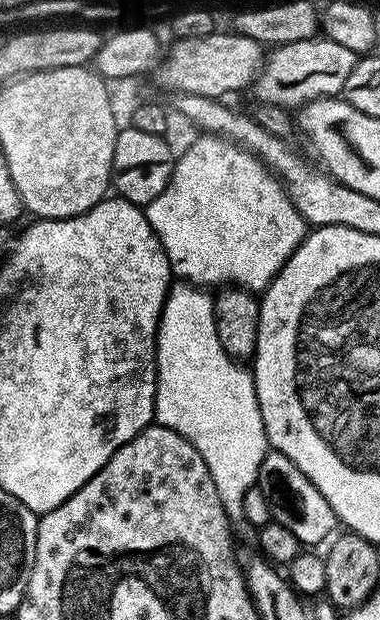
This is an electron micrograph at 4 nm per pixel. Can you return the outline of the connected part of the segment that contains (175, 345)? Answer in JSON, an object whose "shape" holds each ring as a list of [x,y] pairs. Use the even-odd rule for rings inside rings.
{"shape":[[[188,284],[174,287],[165,304],[165,312],[161,316],[161,324],[155,341],[155,371],[151,381],[151,413],[154,421],[164,422],[189,436],[197,448],[209,460],[209,468],[213,468],[213,480],[217,480],[217,488],[221,488],[221,496],[225,496],[225,504],[233,516],[240,539],[243,539],[248,553],[264,562],[267,566],[280,565],[281,560],[265,543],[263,523],[253,520],[249,508],[245,508],[245,499],[249,488],[259,480],[261,464],[269,451],[267,429],[257,404],[255,380],[246,369],[230,362],[223,355],[217,344],[215,331],[215,302],[210,293]]]}

